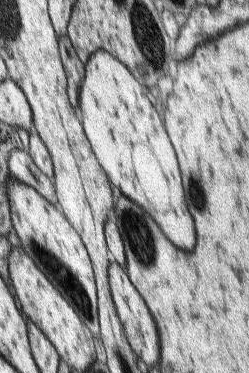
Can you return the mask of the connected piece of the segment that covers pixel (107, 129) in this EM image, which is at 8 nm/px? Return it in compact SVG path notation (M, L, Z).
M97 50L84 68L81 120L101 168L119 192L152 215L167 238L173 238L181 250L193 250L195 226L185 204L175 150L165 130L167 98L155 99L155 89L137 82L120 60L104 50Z

